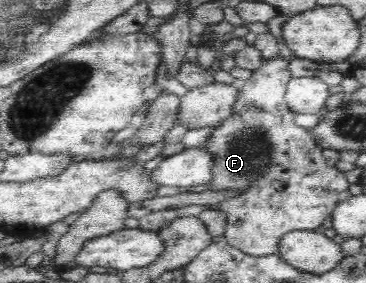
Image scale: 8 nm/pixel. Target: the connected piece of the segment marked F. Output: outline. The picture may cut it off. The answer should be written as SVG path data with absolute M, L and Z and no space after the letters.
M282 57L269 60L253 71L249 79L239 83L236 100L231 106L232 113L201 146L212 158L208 192L227 194L220 202L208 204L208 208L224 215L223 235L228 244L244 254L274 254L280 238L287 232L314 231L322 226L339 203L338 194L349 186L344 173L324 161L322 152L325 149L316 142L311 131L296 125L294 112L285 103L286 84L293 77L286 66L288 61Z

